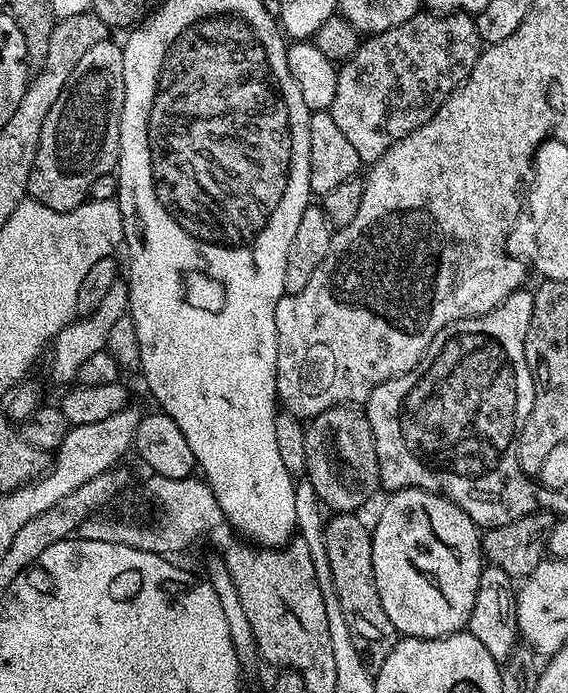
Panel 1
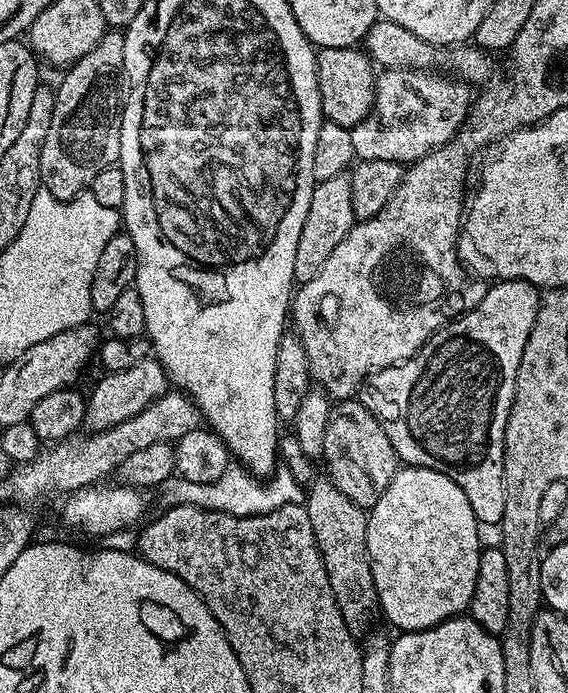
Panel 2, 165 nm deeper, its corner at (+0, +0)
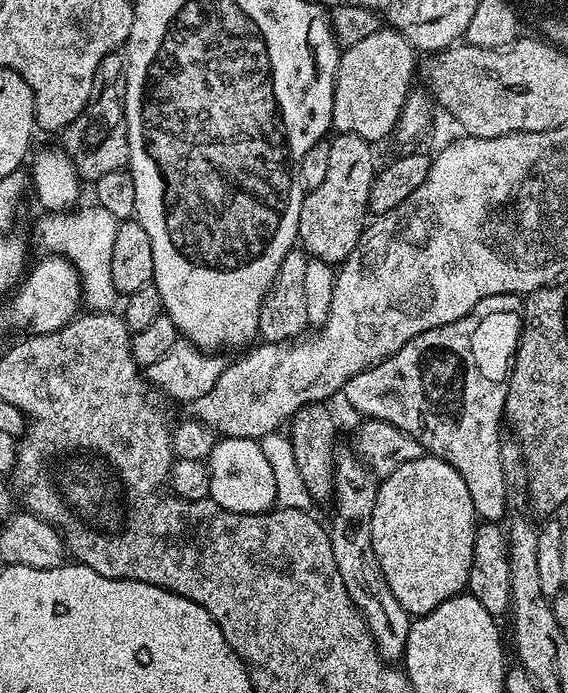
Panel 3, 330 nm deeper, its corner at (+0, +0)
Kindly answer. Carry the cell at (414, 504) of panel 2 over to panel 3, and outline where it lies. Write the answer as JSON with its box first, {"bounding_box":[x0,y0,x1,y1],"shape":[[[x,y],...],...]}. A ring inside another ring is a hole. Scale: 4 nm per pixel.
{"bounding_box":[372,454,478,618],"shape":[[[425,454],[414,462],[406,462],[406,466],[398,466],[398,470],[394,470],[394,474],[385,476],[379,481],[376,489],[376,501],[374,502],[374,518],[372,519],[374,554],[378,554],[382,574],[386,574],[386,582],[390,582],[390,590],[394,590],[394,598],[398,598],[398,602],[402,602],[402,606],[408,611],[409,616],[413,618],[425,616],[427,612],[434,610],[451,596],[461,595],[467,589],[477,527],[478,517],[474,510],[474,502],[470,498],[470,490],[462,478],[462,474],[458,474],[458,470],[454,470],[454,466],[450,466],[444,460],[439,460],[436,456]]]}

